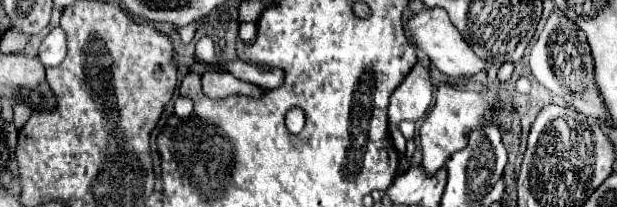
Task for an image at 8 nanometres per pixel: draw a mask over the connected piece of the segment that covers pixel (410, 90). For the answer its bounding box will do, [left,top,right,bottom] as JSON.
[389,63,433,125]

